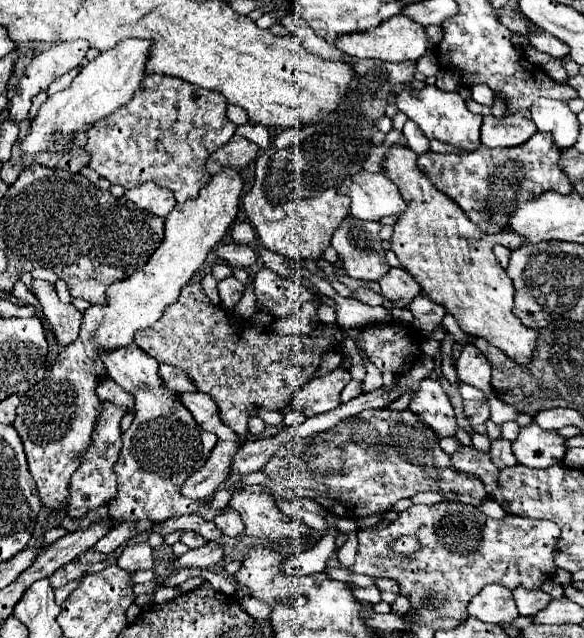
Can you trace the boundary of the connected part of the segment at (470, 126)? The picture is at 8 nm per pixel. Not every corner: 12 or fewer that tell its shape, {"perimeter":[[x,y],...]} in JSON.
{"perimeter":[[405,88],[397,108],[429,140],[481,146],[483,118],[459,92]]}

